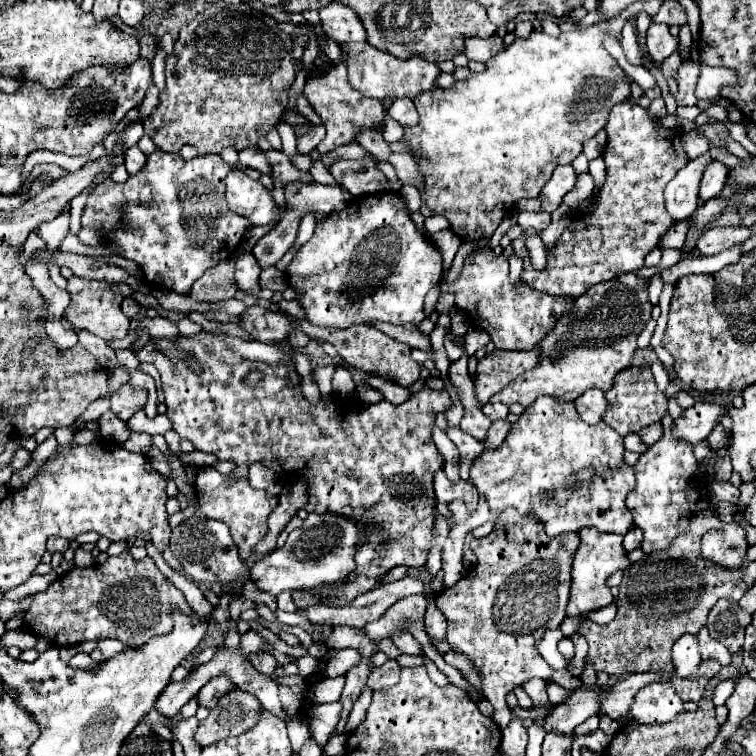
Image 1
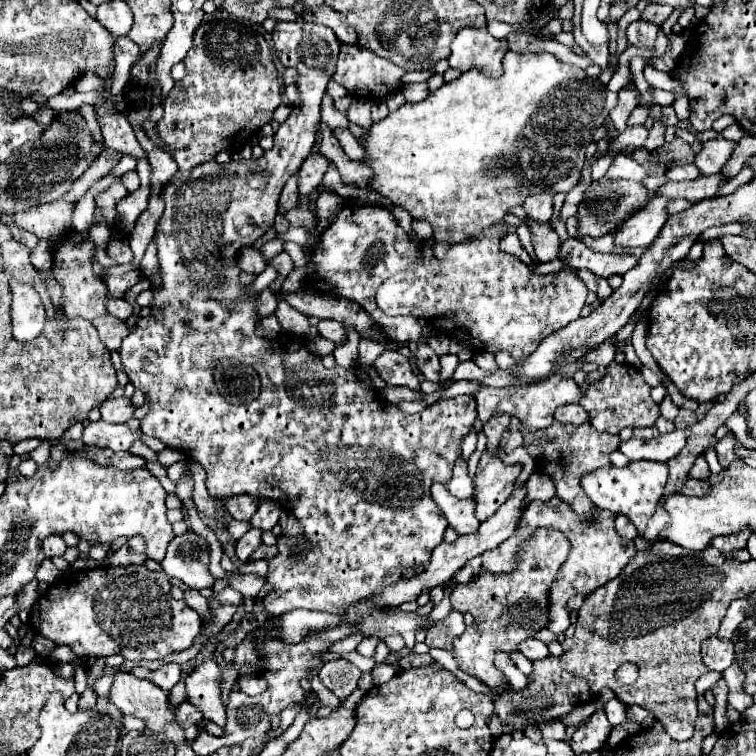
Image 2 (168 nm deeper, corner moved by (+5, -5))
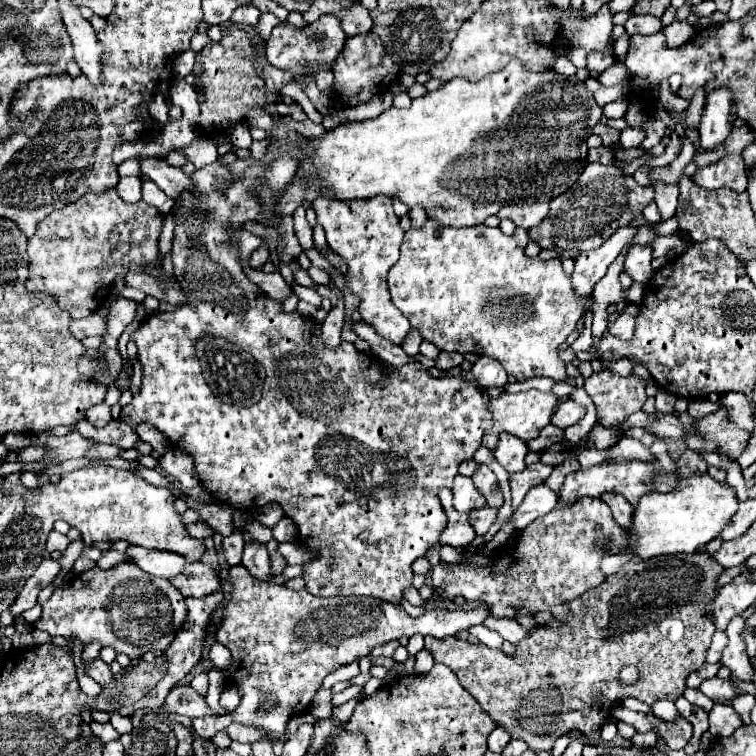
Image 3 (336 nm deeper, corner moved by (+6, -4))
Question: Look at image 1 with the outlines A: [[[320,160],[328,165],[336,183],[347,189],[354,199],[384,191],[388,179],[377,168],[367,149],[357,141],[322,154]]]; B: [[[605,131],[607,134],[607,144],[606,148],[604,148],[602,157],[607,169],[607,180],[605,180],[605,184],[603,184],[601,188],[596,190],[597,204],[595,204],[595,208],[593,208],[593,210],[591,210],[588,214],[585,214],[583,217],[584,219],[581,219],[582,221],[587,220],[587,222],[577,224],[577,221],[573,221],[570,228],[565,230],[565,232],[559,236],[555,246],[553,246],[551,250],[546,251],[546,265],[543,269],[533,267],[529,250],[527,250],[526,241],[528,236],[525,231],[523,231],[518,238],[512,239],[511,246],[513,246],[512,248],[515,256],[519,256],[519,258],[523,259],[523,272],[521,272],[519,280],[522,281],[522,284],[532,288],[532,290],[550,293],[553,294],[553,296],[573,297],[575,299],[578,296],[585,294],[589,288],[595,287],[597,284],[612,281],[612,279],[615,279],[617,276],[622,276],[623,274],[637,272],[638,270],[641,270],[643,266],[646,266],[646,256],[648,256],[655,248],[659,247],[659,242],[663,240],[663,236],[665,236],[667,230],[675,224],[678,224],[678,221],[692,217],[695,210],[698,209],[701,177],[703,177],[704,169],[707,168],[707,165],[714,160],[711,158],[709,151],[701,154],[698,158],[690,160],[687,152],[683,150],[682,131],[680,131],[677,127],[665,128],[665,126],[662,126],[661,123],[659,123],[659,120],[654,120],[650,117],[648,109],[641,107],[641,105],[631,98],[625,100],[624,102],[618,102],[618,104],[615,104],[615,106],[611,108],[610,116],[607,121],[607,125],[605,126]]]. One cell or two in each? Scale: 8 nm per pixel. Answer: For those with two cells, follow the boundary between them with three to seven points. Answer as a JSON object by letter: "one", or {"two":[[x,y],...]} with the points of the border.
{"A":{"two":[[369,156],[367,155],[360,159],[337,159],[329,166]]},"B":{"two":[[690,161],[666,184],[663,190],[664,207],[677,221]]}}

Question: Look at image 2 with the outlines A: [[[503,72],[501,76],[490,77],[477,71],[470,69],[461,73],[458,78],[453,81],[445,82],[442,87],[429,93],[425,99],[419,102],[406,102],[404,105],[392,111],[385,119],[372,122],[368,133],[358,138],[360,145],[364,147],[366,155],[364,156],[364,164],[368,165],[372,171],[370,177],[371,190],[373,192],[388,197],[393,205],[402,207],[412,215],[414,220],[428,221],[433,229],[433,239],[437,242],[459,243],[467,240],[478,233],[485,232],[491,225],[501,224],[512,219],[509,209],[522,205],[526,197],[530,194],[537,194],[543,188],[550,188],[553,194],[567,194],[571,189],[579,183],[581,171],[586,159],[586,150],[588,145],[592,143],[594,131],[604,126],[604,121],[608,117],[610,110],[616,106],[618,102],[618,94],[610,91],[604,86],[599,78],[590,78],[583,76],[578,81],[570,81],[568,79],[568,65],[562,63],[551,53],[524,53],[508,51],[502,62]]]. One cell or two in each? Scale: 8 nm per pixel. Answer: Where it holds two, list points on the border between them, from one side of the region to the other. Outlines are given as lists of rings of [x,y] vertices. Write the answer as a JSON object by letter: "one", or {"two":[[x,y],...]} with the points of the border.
{"A":"one"}

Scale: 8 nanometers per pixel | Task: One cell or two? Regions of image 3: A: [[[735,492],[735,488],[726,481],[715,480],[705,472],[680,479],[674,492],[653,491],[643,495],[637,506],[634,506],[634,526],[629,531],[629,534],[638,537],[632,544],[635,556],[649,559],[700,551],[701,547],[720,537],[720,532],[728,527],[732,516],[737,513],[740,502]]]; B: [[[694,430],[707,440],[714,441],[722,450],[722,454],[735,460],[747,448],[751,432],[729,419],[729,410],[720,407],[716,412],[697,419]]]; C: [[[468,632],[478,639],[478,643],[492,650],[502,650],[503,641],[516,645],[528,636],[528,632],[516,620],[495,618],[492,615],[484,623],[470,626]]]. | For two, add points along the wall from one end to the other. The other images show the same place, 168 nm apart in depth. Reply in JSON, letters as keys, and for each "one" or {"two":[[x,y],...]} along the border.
{"A":"one","B":"one","C":{"two":[[483,625],[496,631],[503,640]]}}

